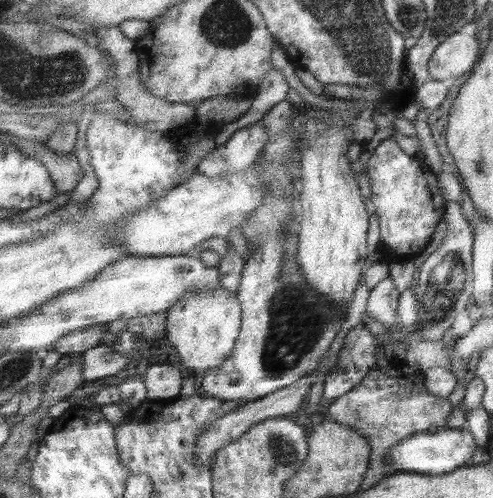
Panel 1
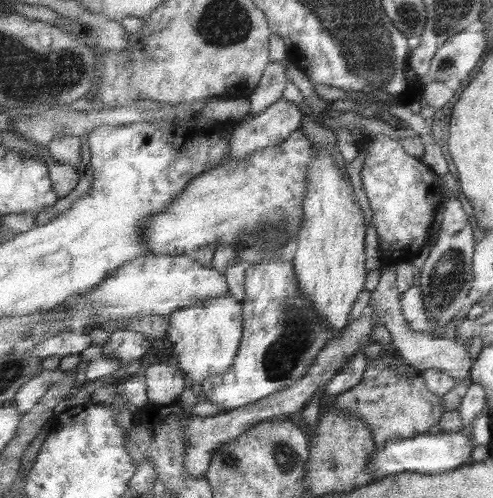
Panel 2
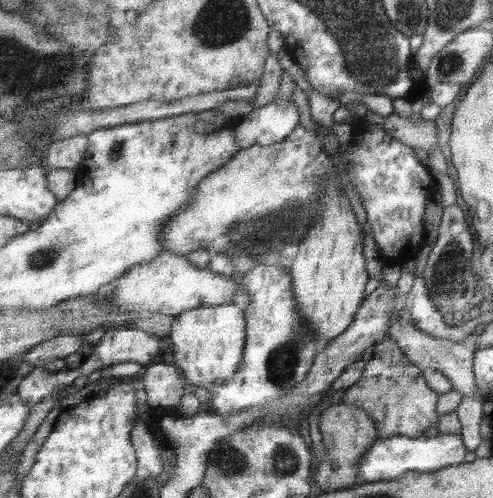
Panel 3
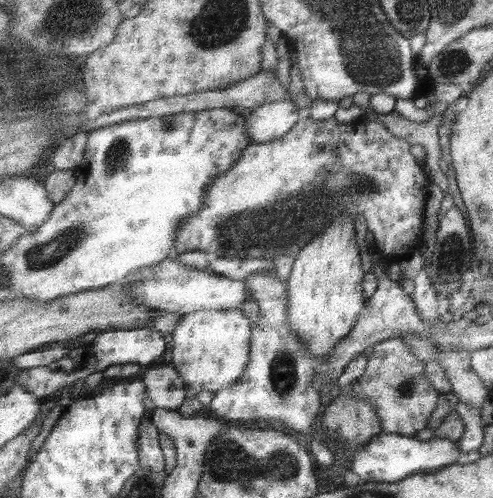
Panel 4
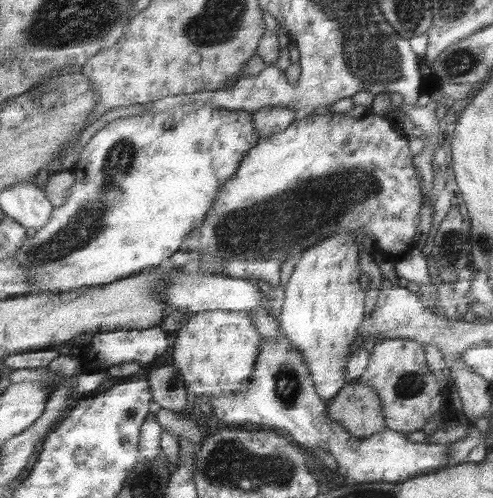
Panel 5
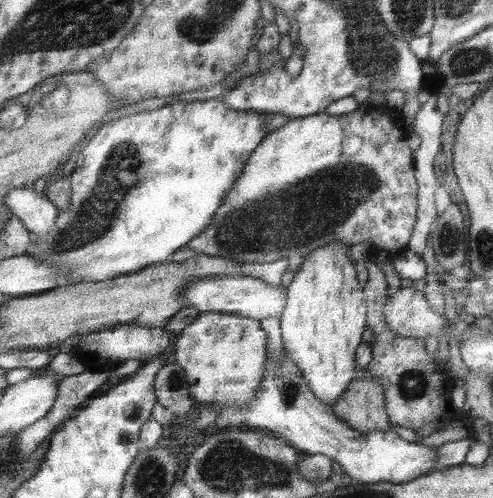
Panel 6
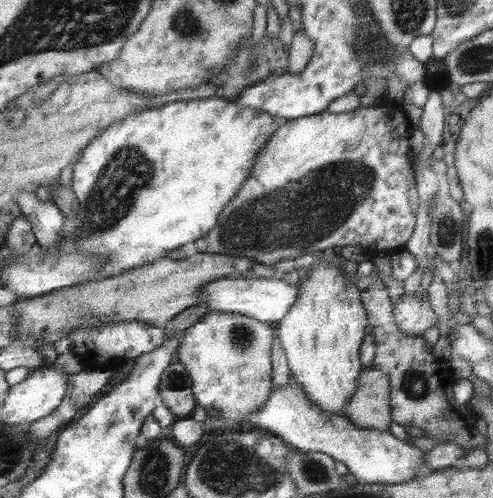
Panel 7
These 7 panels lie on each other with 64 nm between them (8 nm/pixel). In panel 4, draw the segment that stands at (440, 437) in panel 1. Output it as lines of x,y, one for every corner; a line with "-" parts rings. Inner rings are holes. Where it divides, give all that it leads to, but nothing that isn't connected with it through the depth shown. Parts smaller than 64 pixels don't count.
383,434
375,438
367,448
361,448
361,454
353,454
353,474
361,478
361,482
399,482
413,474
435,474
457,462
465,462
465,452
459,440
439,438
439,440
417,440
399,434

